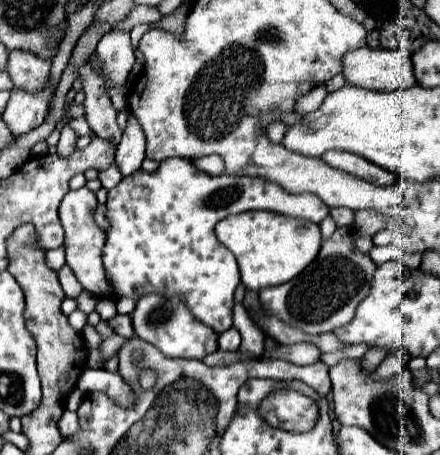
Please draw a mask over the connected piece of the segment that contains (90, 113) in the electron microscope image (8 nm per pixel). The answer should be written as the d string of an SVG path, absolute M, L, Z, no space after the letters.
M85 60L79 70L77 76L83 80L83 92L85 92L85 102L83 102L83 110L85 110L85 118L93 130L93 134L97 134L99 138L105 140L113 140L115 144L121 140L121 130L117 126L117 110L111 104L111 98L107 96L105 90L105 80L93 70L91 62Z

